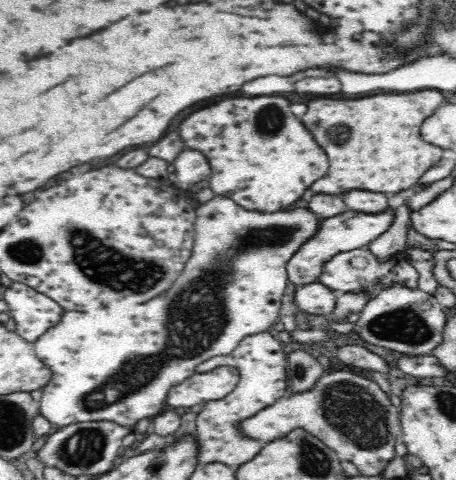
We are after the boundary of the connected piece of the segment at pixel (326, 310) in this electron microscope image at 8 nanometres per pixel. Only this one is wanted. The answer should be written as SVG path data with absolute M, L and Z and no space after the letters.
M320 281L298 286L294 294L297 308L307 314L329 316L335 309L336 292Z

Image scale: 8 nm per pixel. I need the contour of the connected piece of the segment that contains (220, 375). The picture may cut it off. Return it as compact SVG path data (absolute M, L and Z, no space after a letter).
M220 366L212 372L196 373L172 388L166 397L165 404L174 406L196 406L210 400L220 400L239 382L239 371L236 368Z

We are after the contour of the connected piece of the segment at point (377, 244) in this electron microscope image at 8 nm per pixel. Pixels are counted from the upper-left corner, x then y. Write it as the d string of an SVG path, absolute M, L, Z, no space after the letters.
M401 205L395 209L395 217L390 228L371 240L368 248L373 252L377 260L388 260L390 256L403 252L406 248L406 234L410 230L410 208L408 205Z

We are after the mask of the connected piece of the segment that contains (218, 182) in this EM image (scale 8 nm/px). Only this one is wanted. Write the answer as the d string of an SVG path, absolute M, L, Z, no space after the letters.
M282 96L230 98L190 114L180 124L186 148L200 150L212 166L210 188L250 211L276 212L292 206L304 190L326 176L326 152L292 112Z

